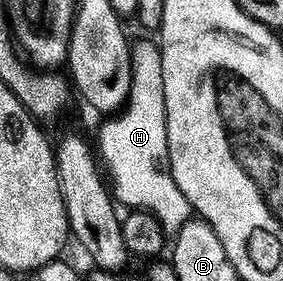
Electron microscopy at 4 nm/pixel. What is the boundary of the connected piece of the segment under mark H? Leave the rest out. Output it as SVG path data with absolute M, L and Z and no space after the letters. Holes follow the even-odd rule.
M144 41L133 48L131 91L123 109L102 124L98 133L98 155L110 180L110 191L117 204L153 215L165 232L174 233L193 214L168 164L166 141L165 85L159 44ZM100 145L100 147L99 147ZM124 167L124 175L120 172ZM112 178L112 179L111 179Z

